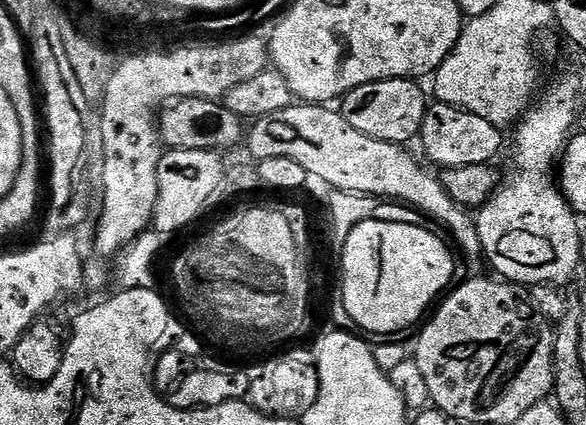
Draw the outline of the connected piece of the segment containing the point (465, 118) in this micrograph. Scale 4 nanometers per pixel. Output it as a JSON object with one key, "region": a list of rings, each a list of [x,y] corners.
{"region":[[[433,102],[424,114],[418,143],[424,146],[429,164],[437,163],[440,169],[451,169],[466,165],[491,164],[492,158],[499,153],[500,146],[504,143],[504,135],[505,132],[501,128],[490,125],[490,121],[485,121],[483,117],[445,103]]]}

